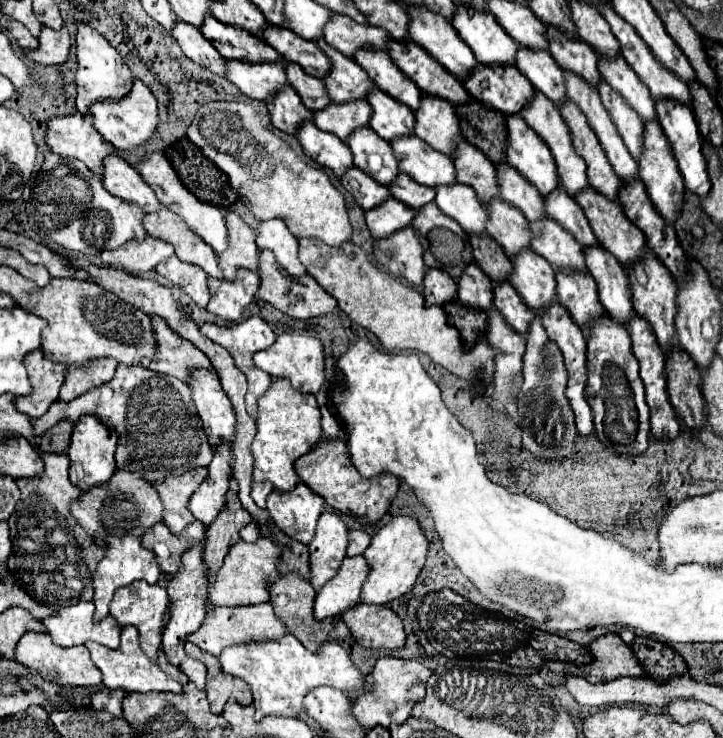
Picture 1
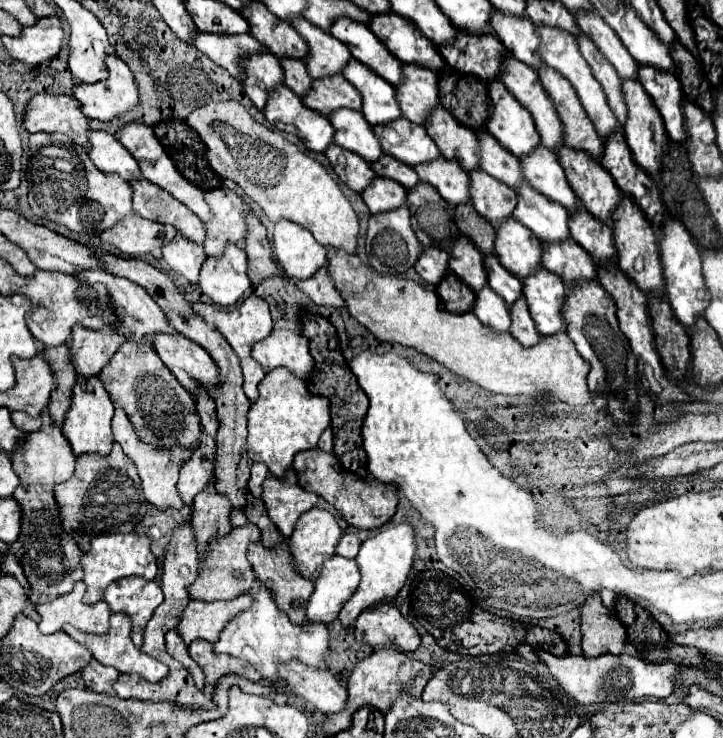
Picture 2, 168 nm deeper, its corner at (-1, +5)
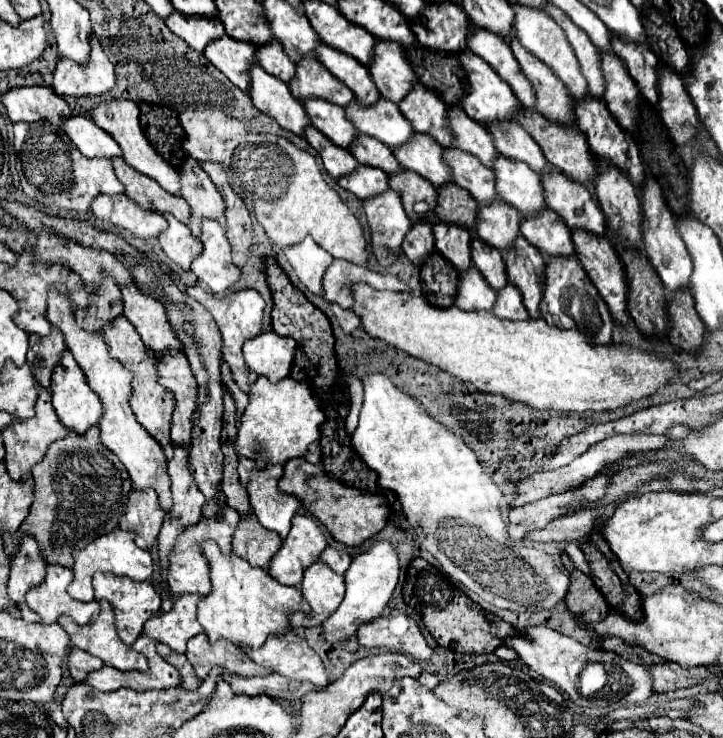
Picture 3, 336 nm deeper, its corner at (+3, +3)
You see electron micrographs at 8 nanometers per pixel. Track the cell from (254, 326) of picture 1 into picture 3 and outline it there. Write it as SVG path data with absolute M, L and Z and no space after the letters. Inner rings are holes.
M194 285L194 287L188 287L186 293L190 297L194 297L200 305L204 305L212 313L212 317L218 323L218 329L222 333L222 359L230 365L230 371L232 371L232 377L234 377L236 385L244 393L248 393L250 391L250 377L248 377L250 371L248 371L246 363L244 363L244 357L242 357L242 345L244 345L244 341L262 333L264 299L254 289L240 289L240 291L234 291L234 293L228 293L228 295L220 297L220 295L212 295L206 289Z

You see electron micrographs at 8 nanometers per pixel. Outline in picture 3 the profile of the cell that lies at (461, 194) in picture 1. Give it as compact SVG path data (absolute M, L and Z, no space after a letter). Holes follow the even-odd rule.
M414 133L414 137L408 143L392 149L394 157L404 169L422 175L434 187L452 181L452 173L442 161L442 151L444 147L424 133Z

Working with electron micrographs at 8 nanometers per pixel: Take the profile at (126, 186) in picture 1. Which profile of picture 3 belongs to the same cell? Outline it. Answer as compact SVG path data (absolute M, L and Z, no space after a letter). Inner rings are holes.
M70 115L62 119L62 127L72 139L72 143L84 153L86 157L122 157L122 151L116 141L112 141L112 135L100 129L92 119L84 115Z

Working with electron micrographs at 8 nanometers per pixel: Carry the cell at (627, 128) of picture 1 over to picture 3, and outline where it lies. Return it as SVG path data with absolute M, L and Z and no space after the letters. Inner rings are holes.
M550 1L544 5L544 11L556 19L556 23L564 29L566 37L568 37L568 43L572 45L576 57L578 57L578 63L580 63L580 71L582 75L586 77L588 81L588 91L590 95L594 97L602 97L604 95L604 77L600 73L600 53L596 49L596 45L590 41L590 37L580 29L576 27L558 7L554 7Z

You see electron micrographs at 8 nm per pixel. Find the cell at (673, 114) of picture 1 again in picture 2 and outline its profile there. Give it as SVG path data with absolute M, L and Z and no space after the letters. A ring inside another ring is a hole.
M638 67L638 81L658 107L670 139L676 143L684 143L688 139L688 133L682 109L684 95L678 77L664 75L662 71L652 71L652 67Z

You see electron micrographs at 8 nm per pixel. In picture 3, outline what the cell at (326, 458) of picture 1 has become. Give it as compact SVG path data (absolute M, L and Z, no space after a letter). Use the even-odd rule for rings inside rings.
M302 457L292 459L284 465L284 475L278 481L278 489L282 493L296 497L304 509L308 509L322 525L326 525L326 529L336 541L348 547L362 545L366 539L382 531L390 519L390 507L386 497L370 495L370 493L340 485L338 481L332 481L330 477L326 477L320 465L310 465Z

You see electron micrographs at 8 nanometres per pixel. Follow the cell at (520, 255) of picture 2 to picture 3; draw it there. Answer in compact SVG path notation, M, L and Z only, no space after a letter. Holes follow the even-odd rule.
M500 199L480 205L476 215L476 233L484 243L508 251L508 245L512 245L520 235L520 213Z

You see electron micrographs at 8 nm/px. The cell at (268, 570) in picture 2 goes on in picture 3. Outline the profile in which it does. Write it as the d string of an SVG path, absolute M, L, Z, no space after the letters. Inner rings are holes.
M254 513L240 517L240 523L232 539L232 551L244 557L250 565L266 569L274 553L280 549L280 545L280 535L276 531L264 529L260 521L254 517Z

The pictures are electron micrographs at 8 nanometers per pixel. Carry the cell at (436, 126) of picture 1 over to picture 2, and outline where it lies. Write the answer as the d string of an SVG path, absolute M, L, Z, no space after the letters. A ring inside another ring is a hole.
M404 67L404 79L396 87L396 97L402 115L416 125L426 125L432 111L440 107L438 99L438 75L424 71L422 67Z

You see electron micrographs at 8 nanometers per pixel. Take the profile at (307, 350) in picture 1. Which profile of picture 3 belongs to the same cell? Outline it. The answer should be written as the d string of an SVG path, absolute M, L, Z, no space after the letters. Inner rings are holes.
M266 331L244 343L244 359L252 373L276 383L290 373L294 349L296 341L292 337Z

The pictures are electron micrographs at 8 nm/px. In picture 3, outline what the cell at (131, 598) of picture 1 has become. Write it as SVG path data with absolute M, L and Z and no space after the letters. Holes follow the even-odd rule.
M96 573L94 575L94 593L96 593L98 601L100 599L110 601L110 605L114 609L114 615L116 615L118 635L128 645L132 645L138 639L138 635L142 633L142 627L144 627L146 619L150 615L158 613L160 605L162 605L160 593L156 593L156 589L148 581L134 581L134 579L118 577L118 575L112 575L112 573Z

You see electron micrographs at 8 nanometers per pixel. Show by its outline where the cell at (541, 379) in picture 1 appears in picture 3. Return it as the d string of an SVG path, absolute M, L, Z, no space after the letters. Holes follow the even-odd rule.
M508 283L496 293L496 303L492 307L492 313L500 319L510 319L510 321L524 321L530 317L522 303L520 291L512 283Z

